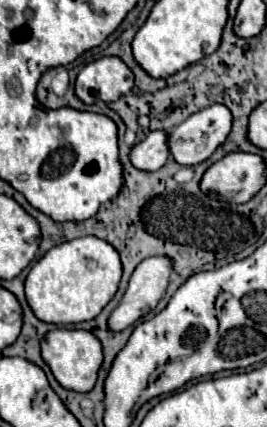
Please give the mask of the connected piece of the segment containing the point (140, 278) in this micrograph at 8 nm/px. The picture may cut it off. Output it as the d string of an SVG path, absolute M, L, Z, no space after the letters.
M148 257L132 273L128 289L118 307L108 317L112 331L124 331L152 311L166 293L172 267L166 257Z

